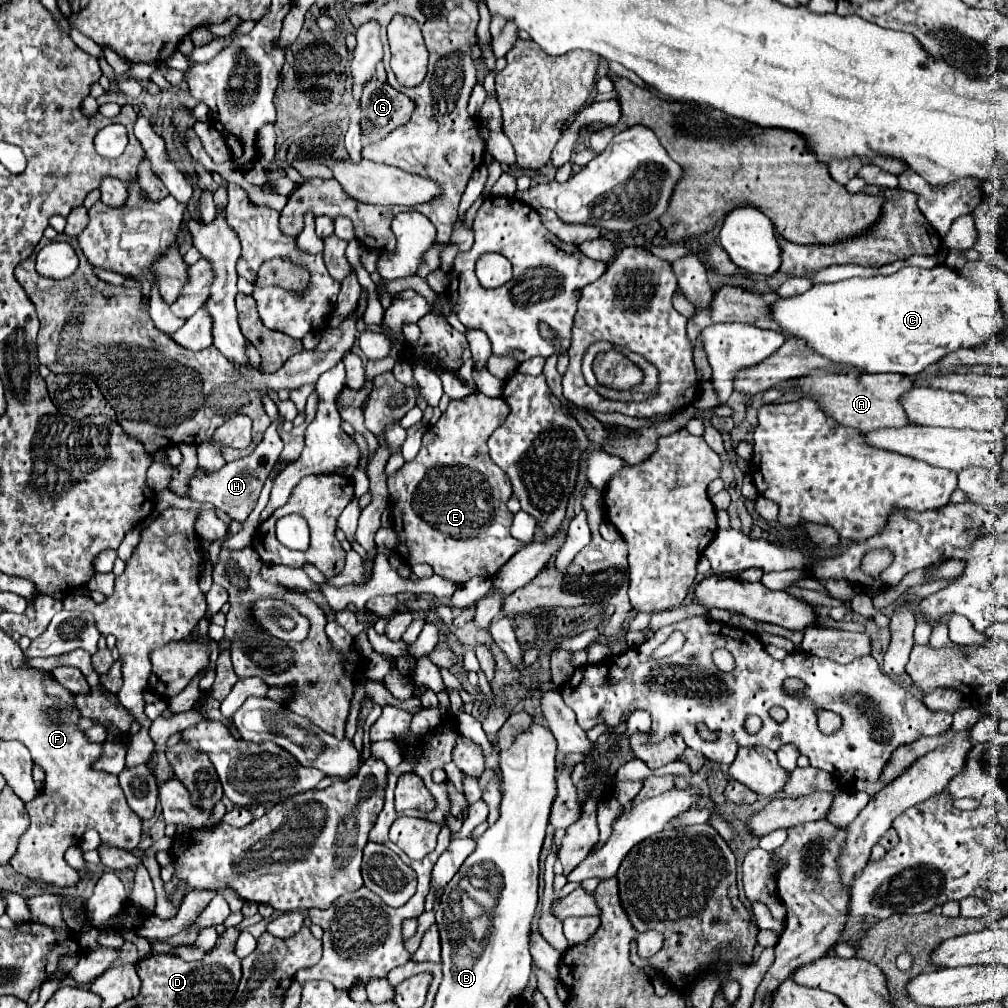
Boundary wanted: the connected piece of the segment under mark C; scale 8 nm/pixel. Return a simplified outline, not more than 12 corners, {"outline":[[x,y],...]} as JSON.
{"outline":[[946,265],[820,283],[768,315],[814,353],[916,375],[1006,325]]}

